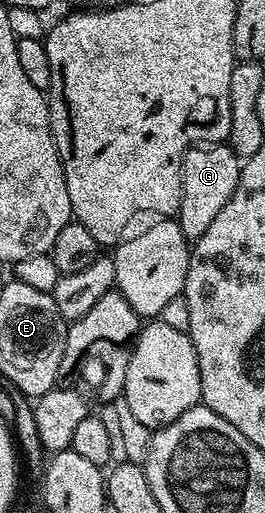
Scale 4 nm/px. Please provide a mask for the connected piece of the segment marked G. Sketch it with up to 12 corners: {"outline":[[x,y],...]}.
{"outline":[[228,144],[182,157],[176,215],[187,242],[208,232],[236,192],[242,162]]}

